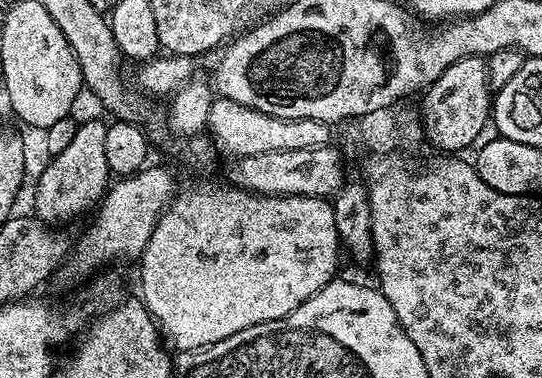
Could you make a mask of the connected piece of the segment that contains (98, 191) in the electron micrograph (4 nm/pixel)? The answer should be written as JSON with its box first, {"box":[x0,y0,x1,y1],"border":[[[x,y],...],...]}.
{"box":[33,119,112,226],"border":[[[83,119],[79,123],[76,138],[72,138],[68,147],[60,150],[60,154],[49,161],[51,164],[43,170],[38,180],[33,209],[37,219],[50,226],[62,226],[65,220],[74,220],[86,211],[89,213],[106,195],[112,173],[108,170],[104,155],[105,133],[106,124],[103,121]]]}

